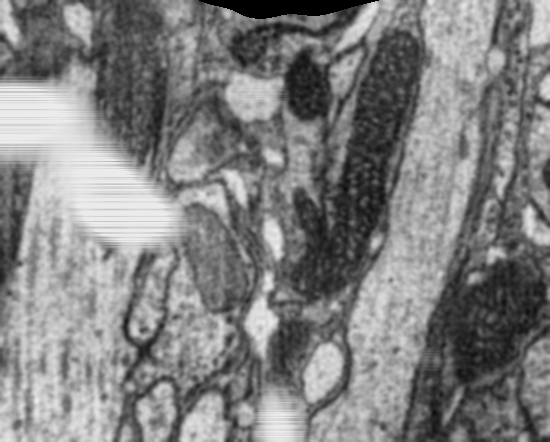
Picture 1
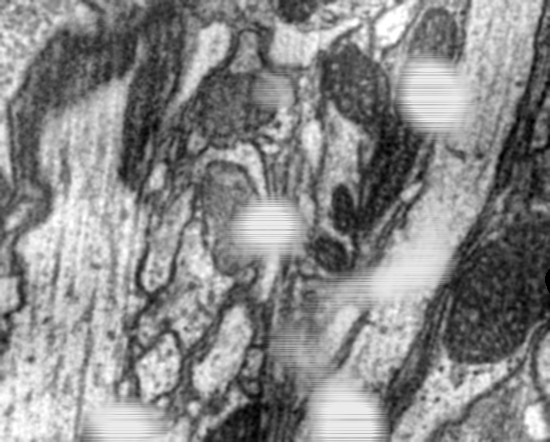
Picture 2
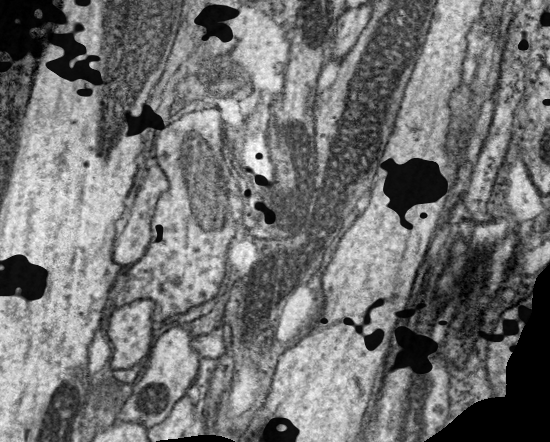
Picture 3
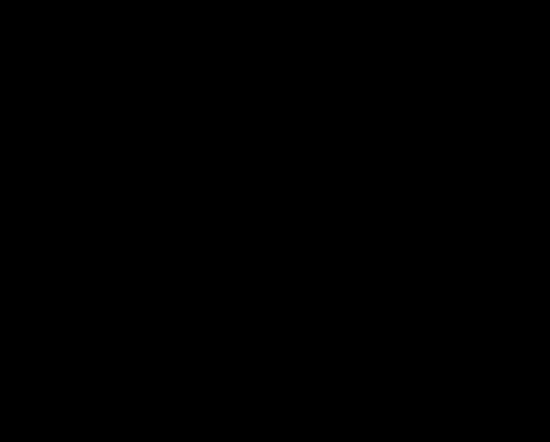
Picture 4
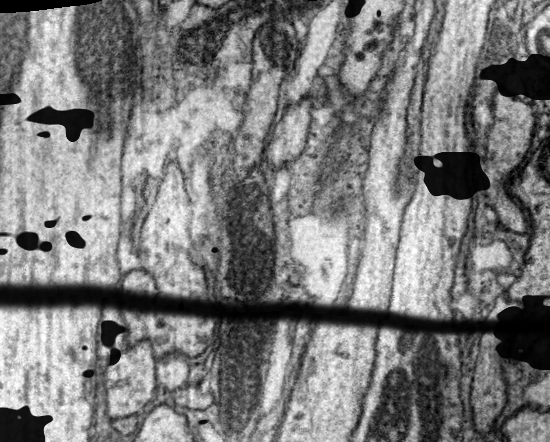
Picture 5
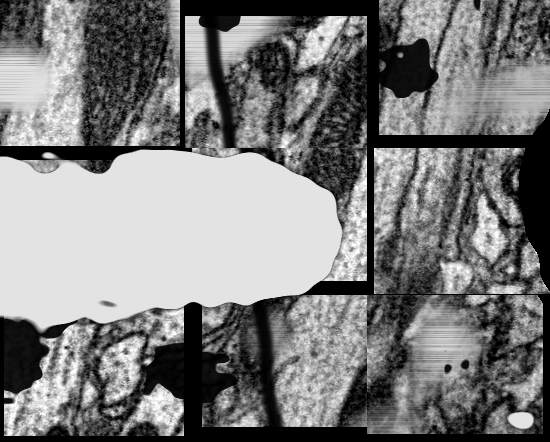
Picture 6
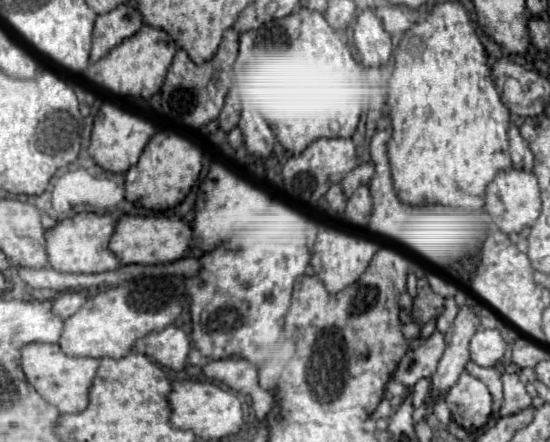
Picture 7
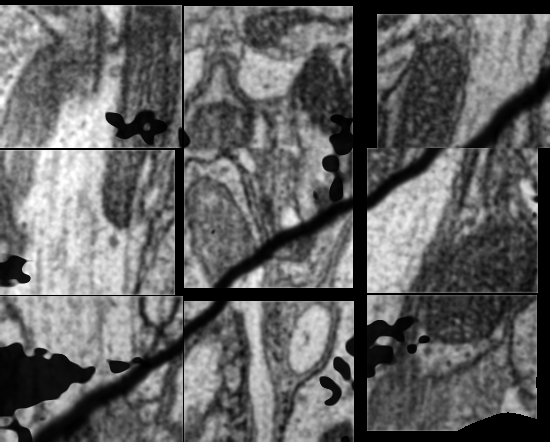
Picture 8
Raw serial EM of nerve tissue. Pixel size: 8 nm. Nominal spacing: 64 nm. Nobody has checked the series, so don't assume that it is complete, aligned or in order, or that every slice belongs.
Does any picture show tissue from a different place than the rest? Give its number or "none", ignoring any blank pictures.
7

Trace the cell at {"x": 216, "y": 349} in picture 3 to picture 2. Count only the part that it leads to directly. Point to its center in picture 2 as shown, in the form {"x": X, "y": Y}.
{"x": 256, "y": 360}

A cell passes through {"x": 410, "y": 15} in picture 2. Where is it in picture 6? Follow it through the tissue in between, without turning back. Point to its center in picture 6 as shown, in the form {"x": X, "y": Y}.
{"x": 306, "y": 93}

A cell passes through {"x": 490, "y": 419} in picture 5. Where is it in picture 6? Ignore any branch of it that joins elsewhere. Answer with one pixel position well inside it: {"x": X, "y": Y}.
{"x": 461, "y": 392}

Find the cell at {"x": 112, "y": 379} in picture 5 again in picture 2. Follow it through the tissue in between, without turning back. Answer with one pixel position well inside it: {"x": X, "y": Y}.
{"x": 159, "y": 371}

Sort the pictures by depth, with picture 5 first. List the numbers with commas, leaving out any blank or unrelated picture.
5, 6, 3, 1, 8, 2

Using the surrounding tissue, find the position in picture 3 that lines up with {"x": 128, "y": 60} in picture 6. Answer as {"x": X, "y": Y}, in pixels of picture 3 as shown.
{"x": 148, "y": 17}

